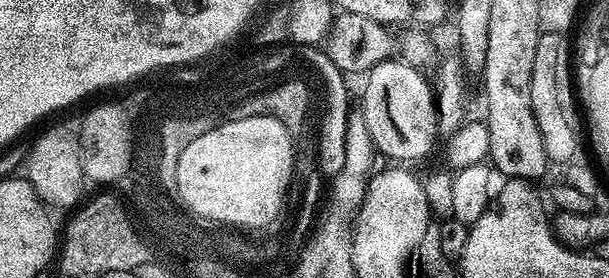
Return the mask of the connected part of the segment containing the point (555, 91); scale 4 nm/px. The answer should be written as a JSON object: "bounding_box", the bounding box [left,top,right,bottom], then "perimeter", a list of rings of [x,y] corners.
{"bounding_box":[531,32,579,163],"perimeter":[[[542,32],[537,38],[535,67],[531,71],[531,107],[535,111],[535,123],[539,123],[539,135],[543,135],[543,147],[553,163],[568,163],[579,147],[577,133],[573,130],[573,113],[569,110],[575,86],[571,76],[571,45],[565,40],[564,33]]]}

